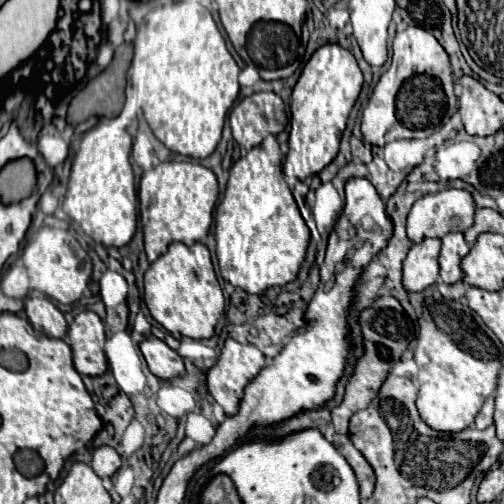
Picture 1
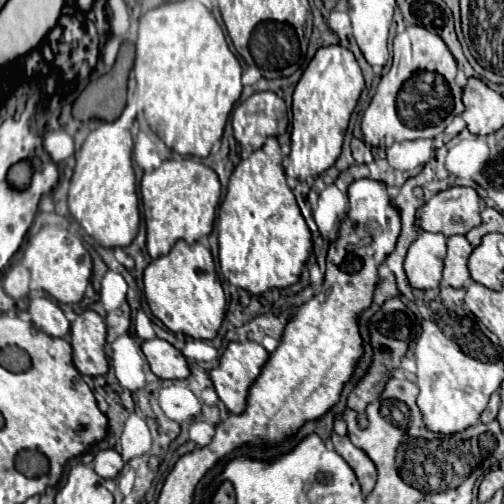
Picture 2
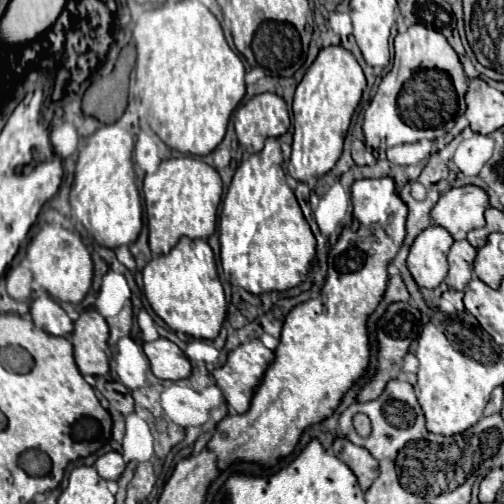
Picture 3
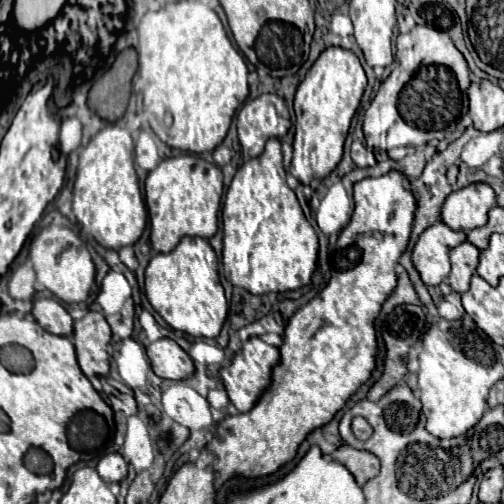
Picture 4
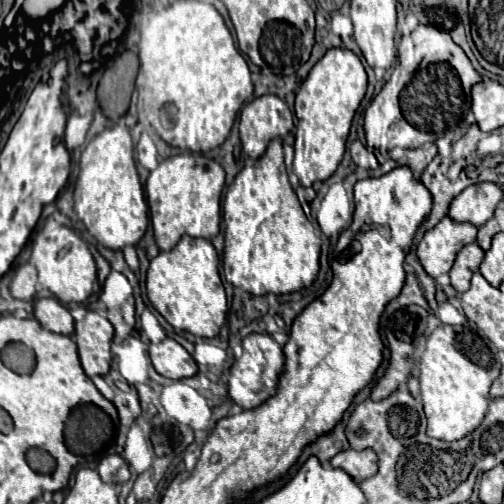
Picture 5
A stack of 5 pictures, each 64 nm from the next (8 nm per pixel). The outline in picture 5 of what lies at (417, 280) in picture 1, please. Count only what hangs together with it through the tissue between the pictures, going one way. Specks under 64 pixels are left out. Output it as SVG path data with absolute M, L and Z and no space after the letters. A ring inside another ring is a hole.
M444 216L436 228L424 234L418 244L418 258L424 270L438 278L444 272L450 272L454 258L460 248L476 242L478 228L474 224L454 222L450 216Z

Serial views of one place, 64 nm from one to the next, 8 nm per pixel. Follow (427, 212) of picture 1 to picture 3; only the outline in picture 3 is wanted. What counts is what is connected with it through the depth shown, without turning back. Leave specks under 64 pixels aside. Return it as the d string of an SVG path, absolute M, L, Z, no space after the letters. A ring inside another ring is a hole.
M478 186L452 188L442 194L432 208L432 220L436 226L446 228L452 236L466 236L470 230L486 224L484 210L488 206L486 190Z

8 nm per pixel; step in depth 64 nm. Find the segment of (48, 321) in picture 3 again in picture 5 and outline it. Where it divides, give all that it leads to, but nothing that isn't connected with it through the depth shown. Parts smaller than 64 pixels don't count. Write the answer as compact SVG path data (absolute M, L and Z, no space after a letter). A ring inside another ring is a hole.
M40 298L34 304L34 316L42 324L44 330L56 334L74 334L74 318L72 314L54 298Z

